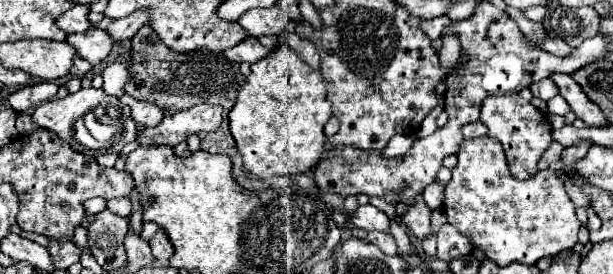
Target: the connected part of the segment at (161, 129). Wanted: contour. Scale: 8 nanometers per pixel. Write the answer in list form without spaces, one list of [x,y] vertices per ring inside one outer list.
[[[197,105],[193,109],[165,117],[157,127],[147,127],[139,143],[141,145],[169,145],[175,147],[181,141],[187,141],[189,135],[199,131],[215,131],[221,125],[221,107],[219,105]]]

